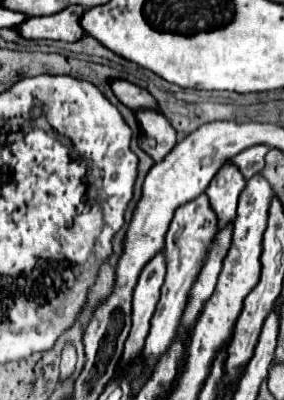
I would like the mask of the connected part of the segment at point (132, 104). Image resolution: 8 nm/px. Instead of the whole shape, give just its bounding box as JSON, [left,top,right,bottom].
[111,80,157,112]

